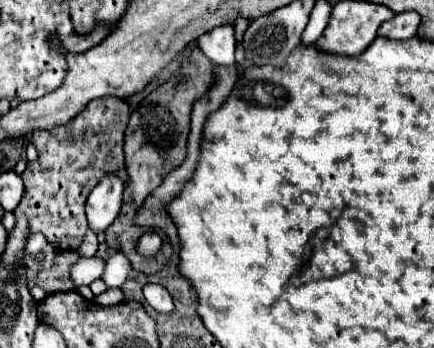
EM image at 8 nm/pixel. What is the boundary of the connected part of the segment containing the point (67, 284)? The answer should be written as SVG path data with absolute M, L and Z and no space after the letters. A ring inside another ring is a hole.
M59 252L55 256L55 264L51 270L37 274L37 284L43 286L49 294L51 292L71 292L77 286L71 280L71 264L81 258L79 252Z

